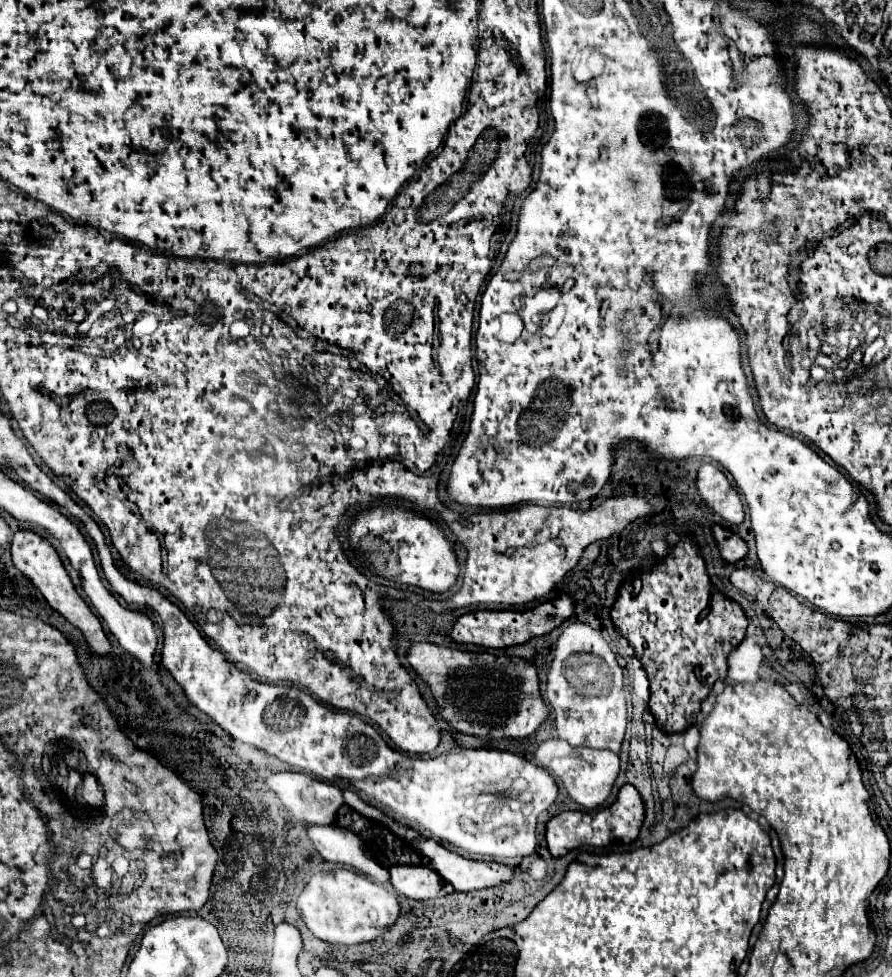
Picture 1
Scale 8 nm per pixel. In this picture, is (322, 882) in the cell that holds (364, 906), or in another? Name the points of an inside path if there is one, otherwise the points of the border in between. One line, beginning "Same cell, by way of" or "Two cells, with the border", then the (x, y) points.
Same cell, by way of (341, 903)

